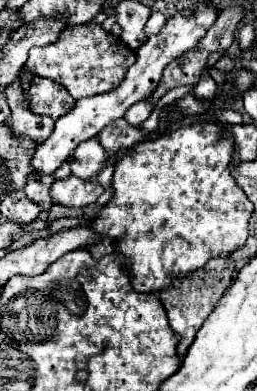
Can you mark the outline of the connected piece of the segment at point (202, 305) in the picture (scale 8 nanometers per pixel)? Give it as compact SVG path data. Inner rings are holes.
M216 257L208 261L206 267L186 275L184 279L178 279L170 289L160 291L160 301L168 313L170 327L174 329L174 333L180 335L180 343L178 343L180 357L186 355L200 325L208 319L212 309L216 309L216 301L222 297L224 289L228 289L228 285L232 283L232 277L234 277L234 263L230 263L226 257Z

